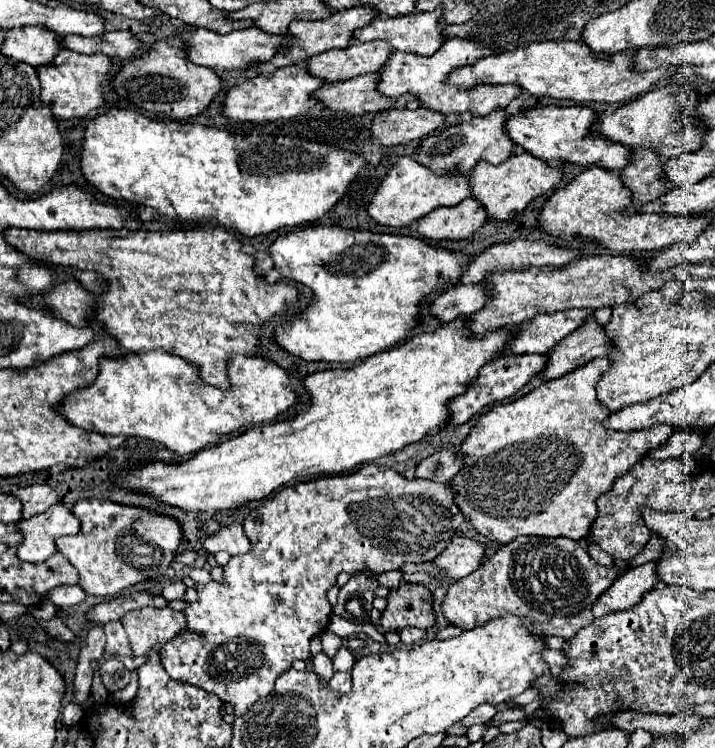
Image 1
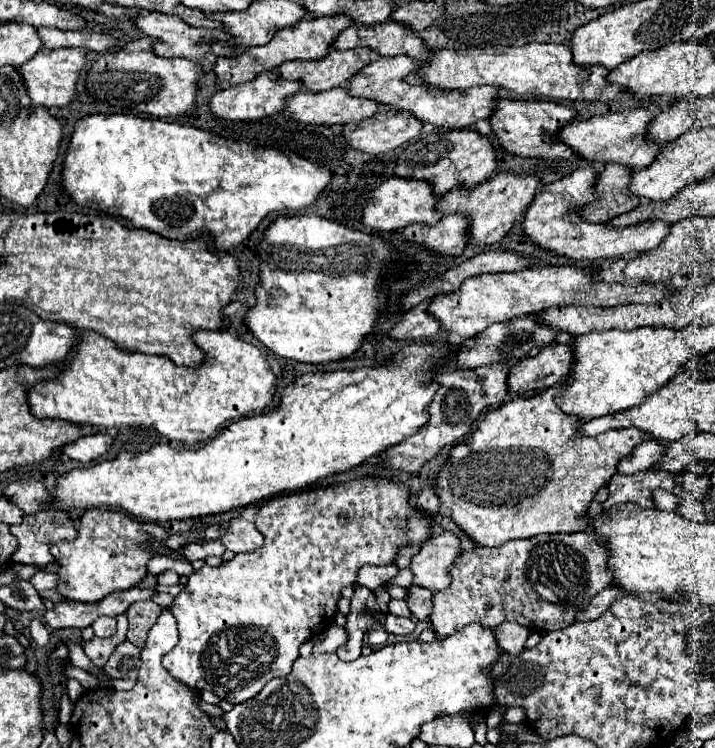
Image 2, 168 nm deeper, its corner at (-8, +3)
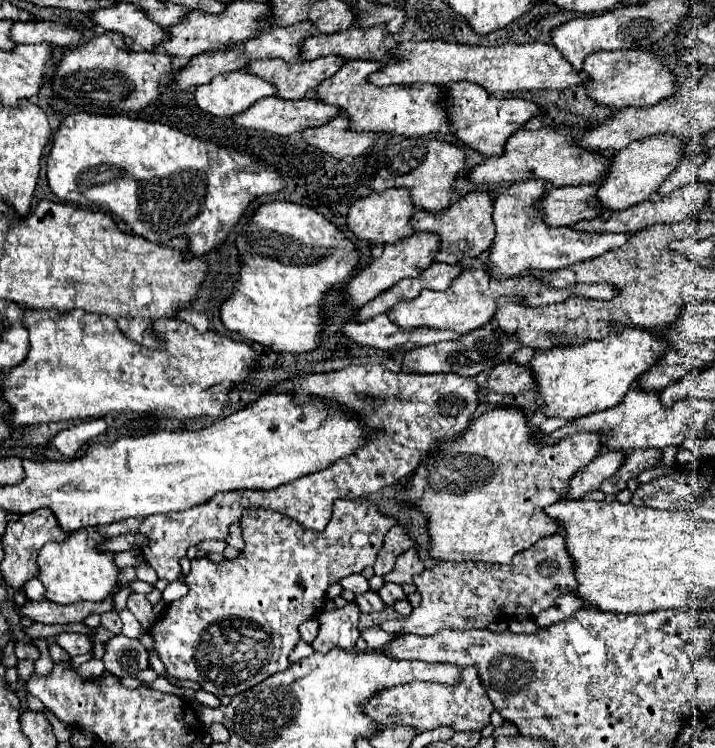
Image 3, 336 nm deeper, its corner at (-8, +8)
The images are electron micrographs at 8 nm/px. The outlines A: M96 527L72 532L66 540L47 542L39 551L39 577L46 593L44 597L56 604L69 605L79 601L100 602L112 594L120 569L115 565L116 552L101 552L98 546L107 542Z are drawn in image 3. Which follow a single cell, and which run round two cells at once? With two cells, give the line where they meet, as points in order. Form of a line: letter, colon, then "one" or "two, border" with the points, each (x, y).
A: one

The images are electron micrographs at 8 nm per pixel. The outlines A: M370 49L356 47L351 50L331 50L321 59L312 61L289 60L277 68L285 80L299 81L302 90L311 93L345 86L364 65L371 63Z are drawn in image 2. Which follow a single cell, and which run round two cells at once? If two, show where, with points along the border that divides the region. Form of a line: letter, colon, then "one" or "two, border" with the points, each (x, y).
A: one

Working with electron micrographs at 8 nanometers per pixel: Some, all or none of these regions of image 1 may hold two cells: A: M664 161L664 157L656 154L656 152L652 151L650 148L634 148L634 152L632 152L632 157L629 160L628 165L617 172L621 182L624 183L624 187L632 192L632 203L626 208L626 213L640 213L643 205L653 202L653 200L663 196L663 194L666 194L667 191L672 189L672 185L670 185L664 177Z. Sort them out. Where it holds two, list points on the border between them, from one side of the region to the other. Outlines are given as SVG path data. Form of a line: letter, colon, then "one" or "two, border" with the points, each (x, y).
A: one

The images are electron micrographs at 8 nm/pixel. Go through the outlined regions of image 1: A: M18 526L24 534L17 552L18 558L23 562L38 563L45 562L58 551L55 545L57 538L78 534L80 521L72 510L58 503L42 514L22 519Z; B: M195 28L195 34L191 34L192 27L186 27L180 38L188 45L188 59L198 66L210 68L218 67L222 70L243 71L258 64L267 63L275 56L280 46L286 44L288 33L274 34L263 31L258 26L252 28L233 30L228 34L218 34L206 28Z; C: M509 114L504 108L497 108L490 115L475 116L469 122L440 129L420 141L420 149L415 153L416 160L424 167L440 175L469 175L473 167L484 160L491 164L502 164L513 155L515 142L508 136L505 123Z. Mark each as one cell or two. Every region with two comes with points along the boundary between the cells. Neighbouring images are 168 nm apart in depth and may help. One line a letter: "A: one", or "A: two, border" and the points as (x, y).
A: one
B: one
C: one

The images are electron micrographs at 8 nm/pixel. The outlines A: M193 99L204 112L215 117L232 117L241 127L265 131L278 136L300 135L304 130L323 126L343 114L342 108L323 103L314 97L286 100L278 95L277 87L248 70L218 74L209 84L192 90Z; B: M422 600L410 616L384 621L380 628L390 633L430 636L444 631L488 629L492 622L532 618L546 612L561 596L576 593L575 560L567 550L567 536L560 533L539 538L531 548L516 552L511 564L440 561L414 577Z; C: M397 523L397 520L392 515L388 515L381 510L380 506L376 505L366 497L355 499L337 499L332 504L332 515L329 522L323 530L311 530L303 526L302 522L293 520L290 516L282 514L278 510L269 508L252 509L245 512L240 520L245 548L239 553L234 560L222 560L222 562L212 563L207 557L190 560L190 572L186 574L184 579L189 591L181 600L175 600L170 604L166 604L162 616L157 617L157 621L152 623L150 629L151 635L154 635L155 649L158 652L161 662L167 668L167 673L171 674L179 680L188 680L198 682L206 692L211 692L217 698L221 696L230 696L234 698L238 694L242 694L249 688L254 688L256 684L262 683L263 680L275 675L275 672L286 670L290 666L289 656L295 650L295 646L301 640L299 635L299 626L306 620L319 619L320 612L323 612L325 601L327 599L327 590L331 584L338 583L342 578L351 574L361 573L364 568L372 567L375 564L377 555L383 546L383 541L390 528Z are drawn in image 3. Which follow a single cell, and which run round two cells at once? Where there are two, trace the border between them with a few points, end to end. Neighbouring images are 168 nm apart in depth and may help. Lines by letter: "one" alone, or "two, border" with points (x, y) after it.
A: two, border (277, 95), (262, 97), (247, 109), (236, 113), (232, 117)
B: one
C: one

